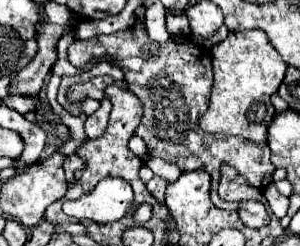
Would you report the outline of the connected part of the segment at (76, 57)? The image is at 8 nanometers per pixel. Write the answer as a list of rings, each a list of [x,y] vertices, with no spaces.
[[[128,27],[124,31],[112,33],[112,35],[96,35],[88,41],[80,41],[74,39],[70,49],[68,49],[68,59],[70,63],[76,67],[76,63],[88,63],[90,59],[96,57],[110,57],[112,65],[120,67],[124,71],[124,83],[126,89],[132,91],[140,103],[144,103],[144,113],[142,113],[142,121],[136,129],[136,135],[144,139],[146,143],[146,153],[150,157],[160,157],[164,161],[170,161],[174,165],[178,165],[182,171],[194,171],[194,169],[204,169],[212,183],[210,183],[210,197],[214,201],[214,205],[223,210],[236,210],[242,223],[246,227],[264,227],[270,223],[270,215],[266,211],[266,207],[258,201],[242,201],[224,202],[220,201],[220,197],[216,195],[216,181],[220,175],[220,163],[230,163],[238,169],[240,175],[244,175],[248,179],[248,183],[252,187],[268,187],[272,183],[272,173],[274,173],[274,165],[270,163],[270,147],[266,143],[252,143],[250,139],[244,137],[228,137],[228,135],[216,135],[216,133],[206,133],[198,127],[198,119],[200,115],[206,111],[208,107],[208,99],[210,99],[210,91],[212,91],[212,63],[210,63],[210,55],[204,47],[196,45],[188,35],[170,35],[170,39],[166,43],[156,43],[148,37],[148,33],[144,29],[136,29],[136,27]]]

